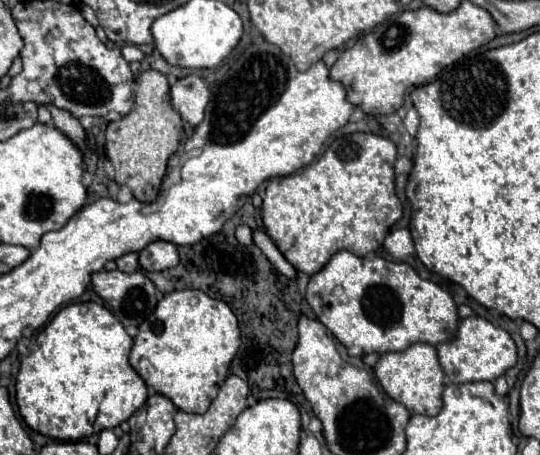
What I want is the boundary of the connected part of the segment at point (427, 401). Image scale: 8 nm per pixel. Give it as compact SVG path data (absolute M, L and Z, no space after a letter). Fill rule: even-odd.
M413 343L401 353L383 353L375 365L375 377L379 379L385 393L405 405L411 413L437 415L441 411L441 393L443 393L443 369L437 359L437 351L427 343Z

